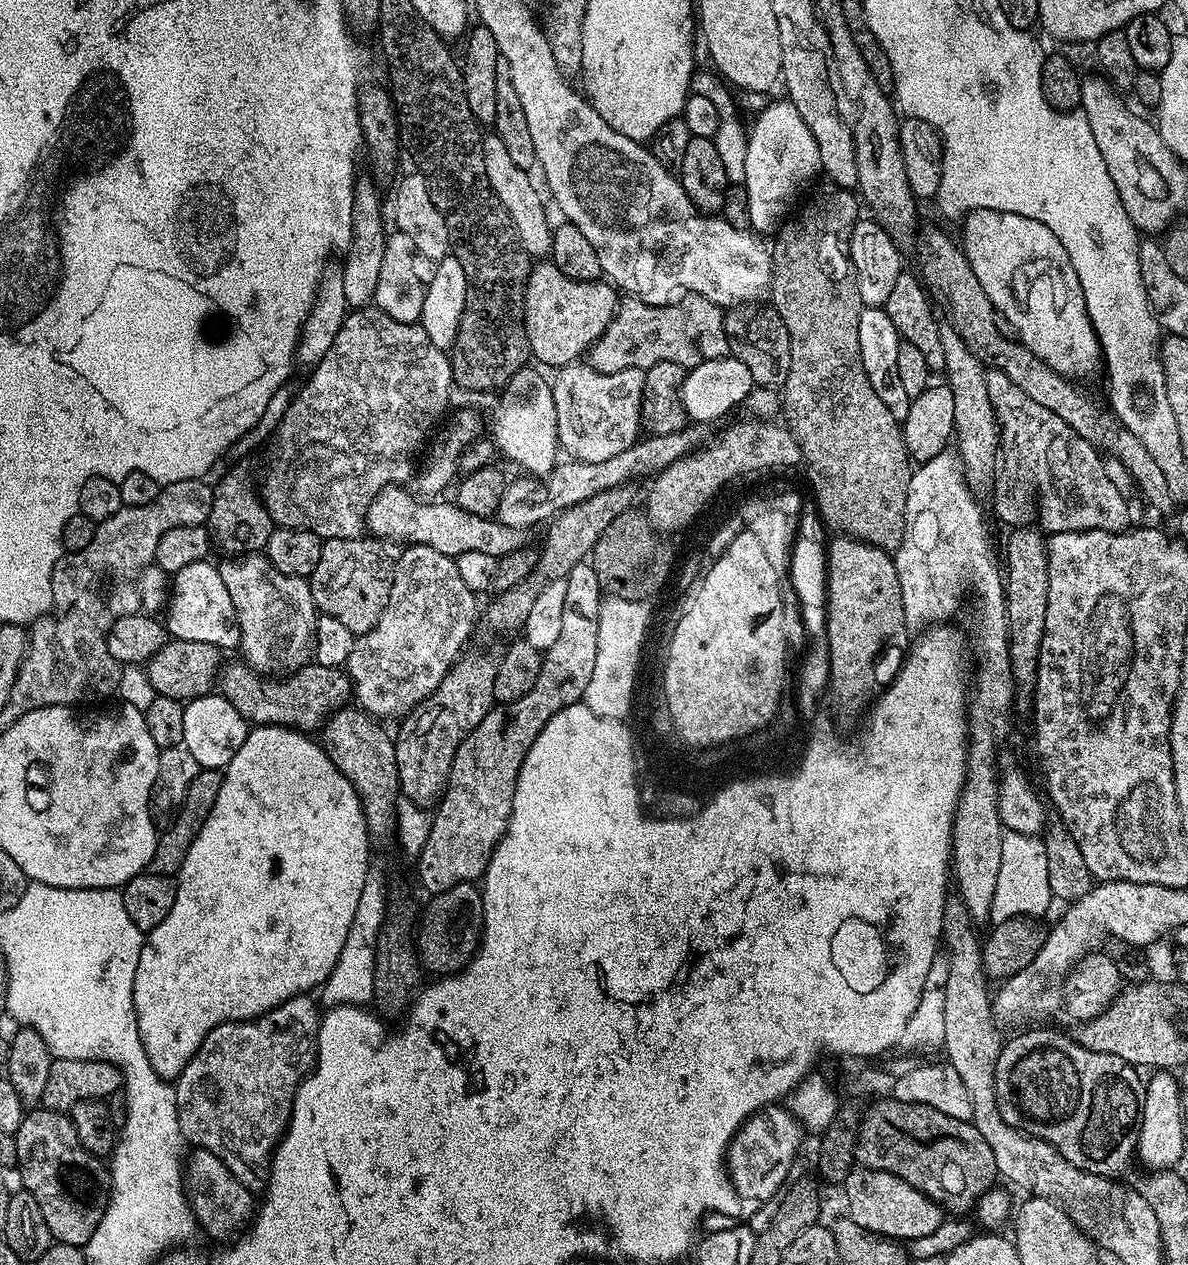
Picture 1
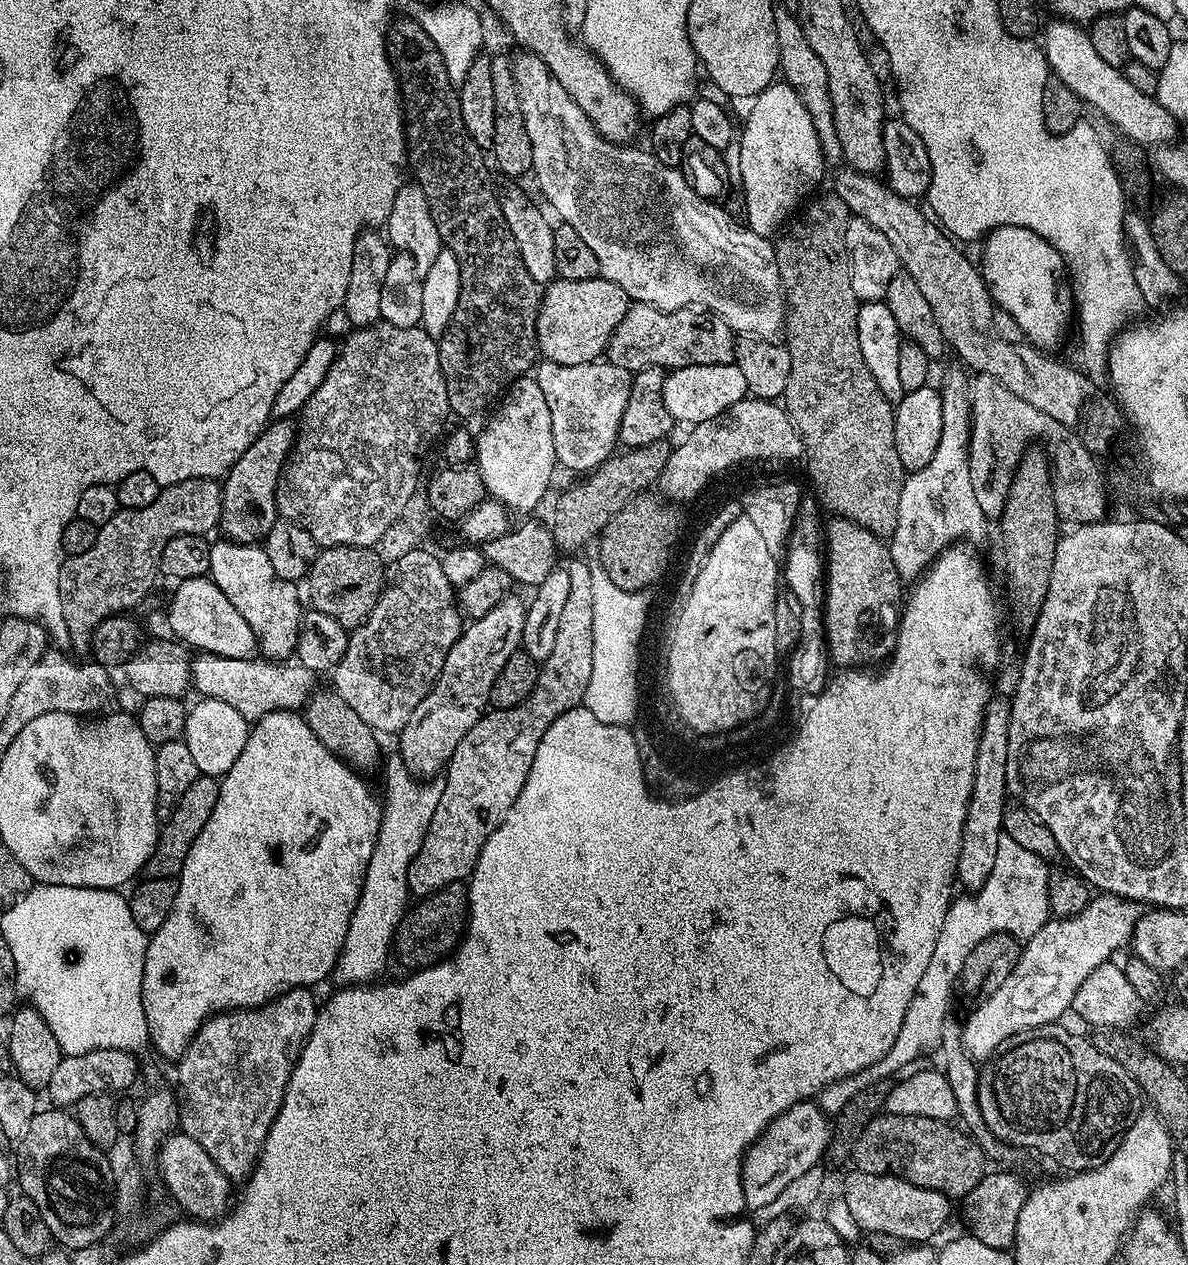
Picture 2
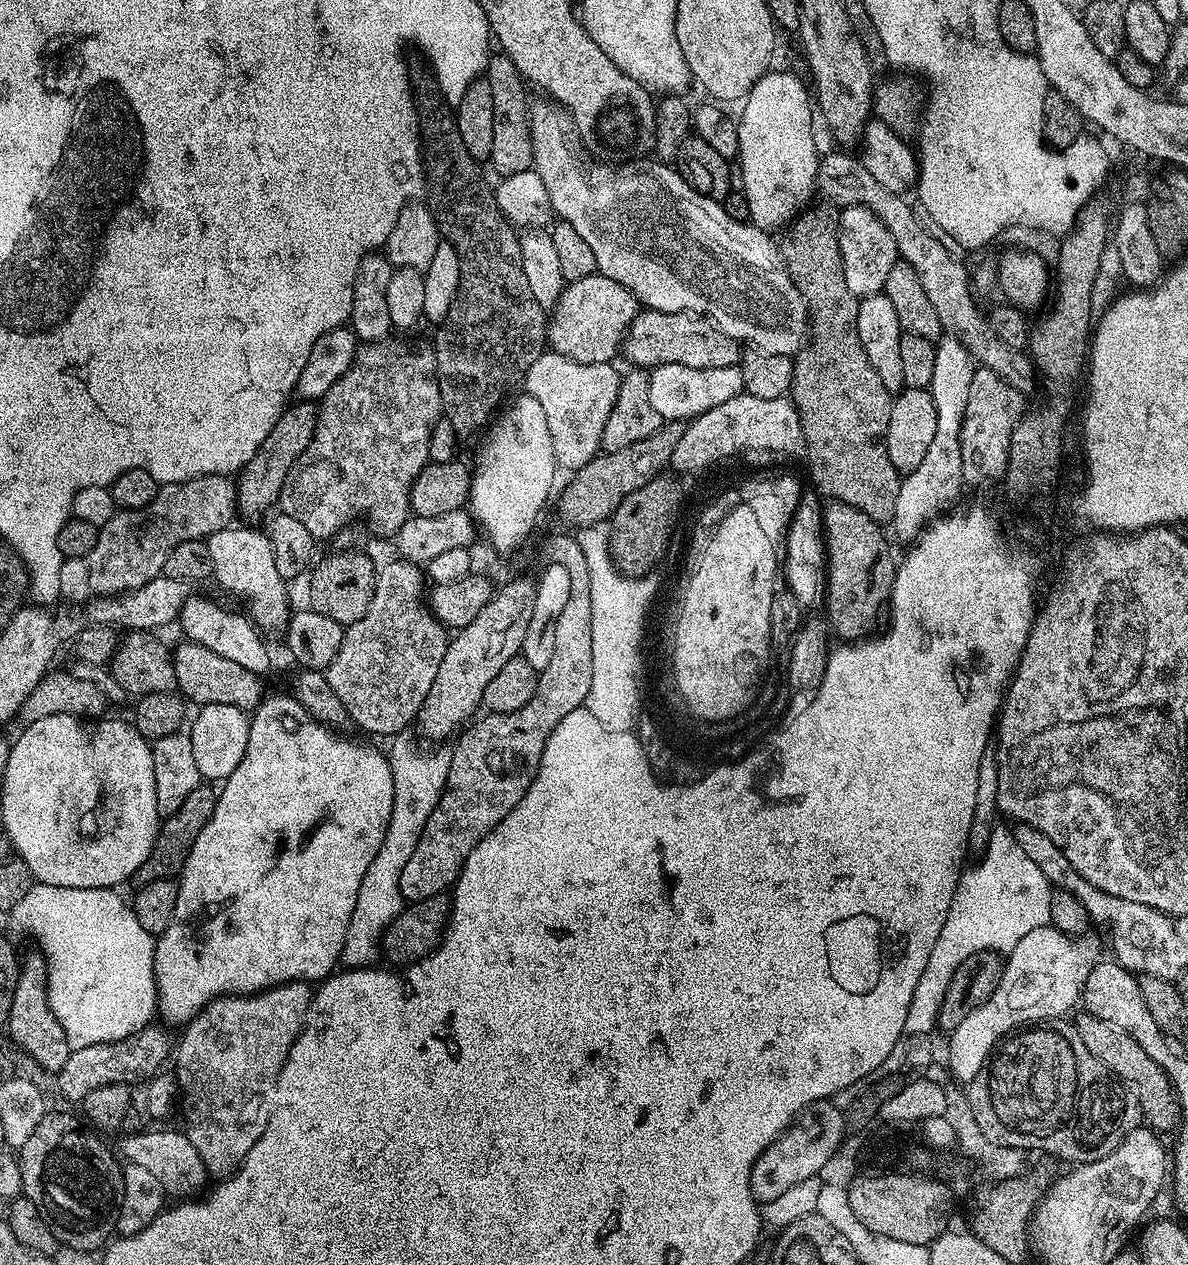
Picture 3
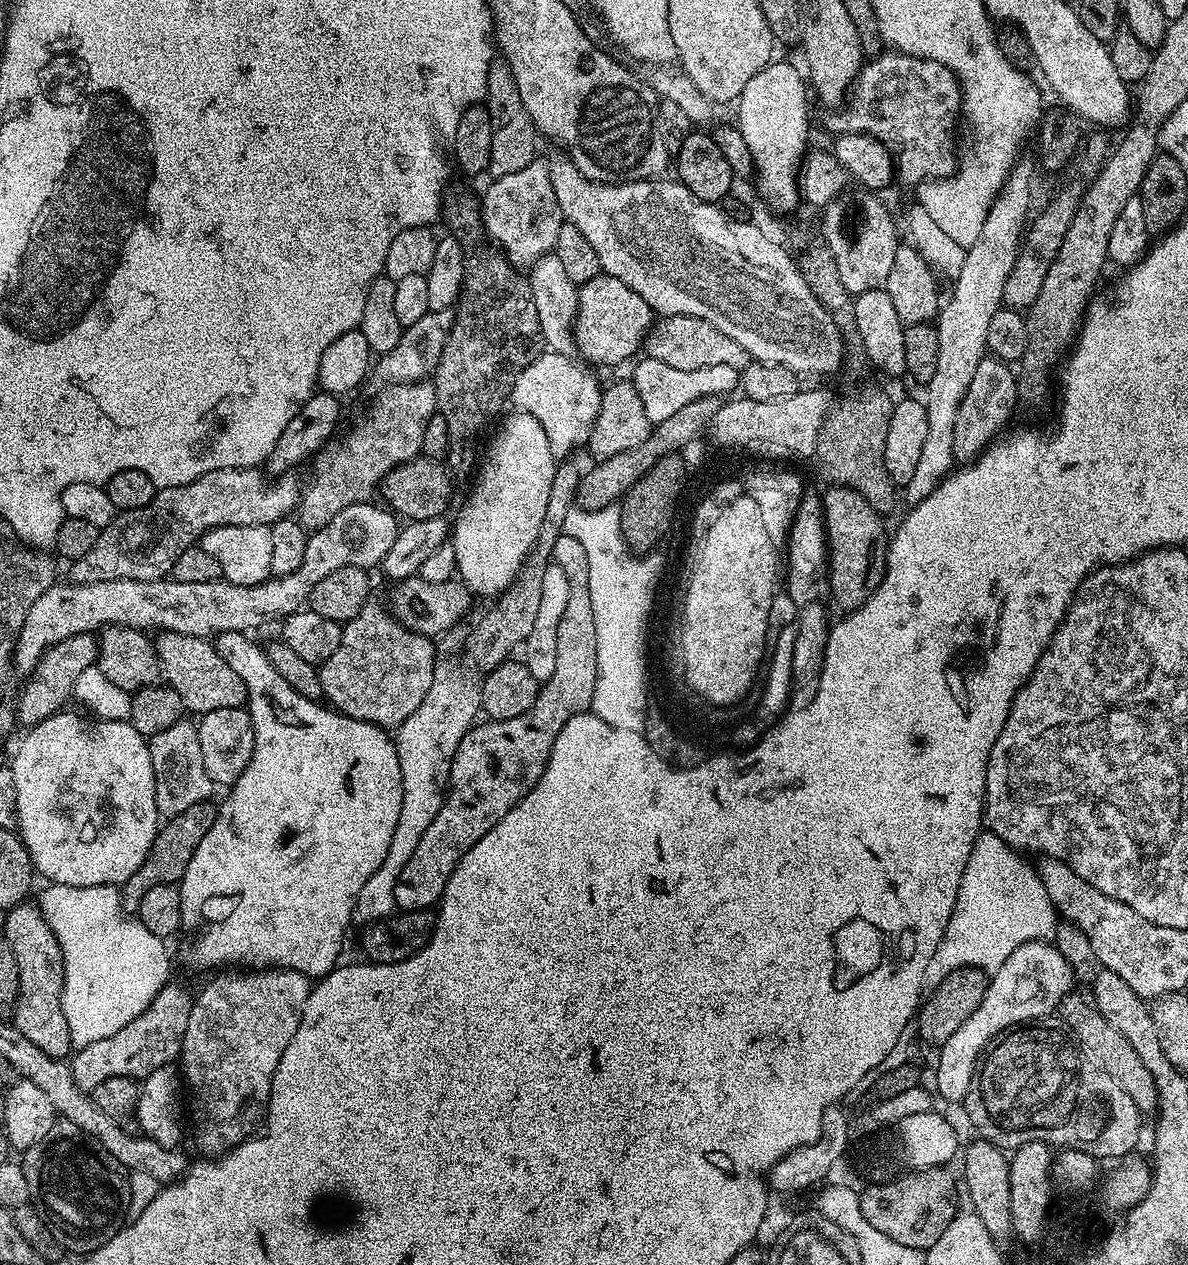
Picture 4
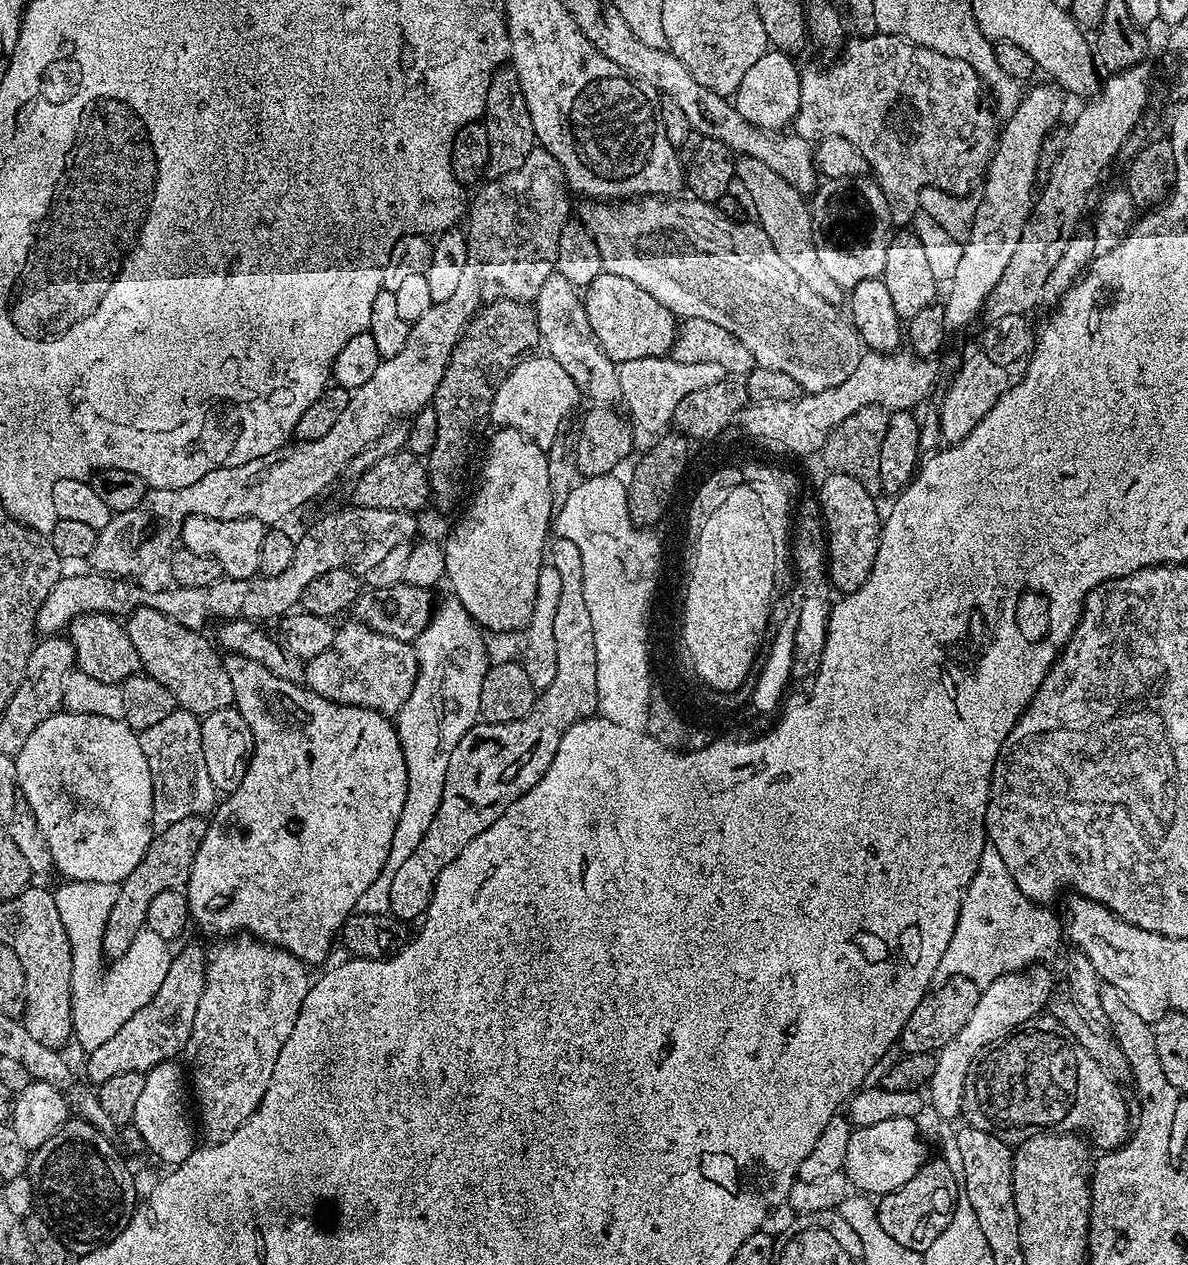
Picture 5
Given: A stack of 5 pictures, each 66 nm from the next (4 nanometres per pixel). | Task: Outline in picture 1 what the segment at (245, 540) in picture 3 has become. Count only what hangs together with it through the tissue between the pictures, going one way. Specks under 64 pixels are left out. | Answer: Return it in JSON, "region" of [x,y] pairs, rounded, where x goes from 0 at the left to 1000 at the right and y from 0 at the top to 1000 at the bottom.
{"region":[[[222,438],[197,440],[186,443],[184,448],[187,460],[190,460],[202,496],[201,515],[205,515],[205,524],[226,536],[250,531],[260,524],[268,486],[262,461],[254,455],[237,454]]]}

